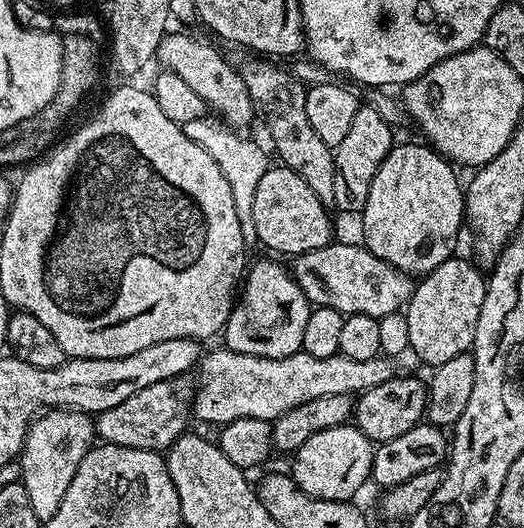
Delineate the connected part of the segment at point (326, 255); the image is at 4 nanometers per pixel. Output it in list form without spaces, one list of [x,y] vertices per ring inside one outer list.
[[[334,240],[323,248],[315,248],[311,252],[296,255],[292,262],[291,273],[293,279],[297,281],[309,303],[314,307],[335,308],[343,315],[362,314],[378,320],[385,320],[388,314],[393,314],[396,310],[398,313],[407,305],[409,297],[413,294],[415,282],[410,275],[405,274],[402,270],[396,270],[391,264],[387,264],[387,260],[379,260],[379,256],[375,256],[361,244],[352,246],[349,242]]]

